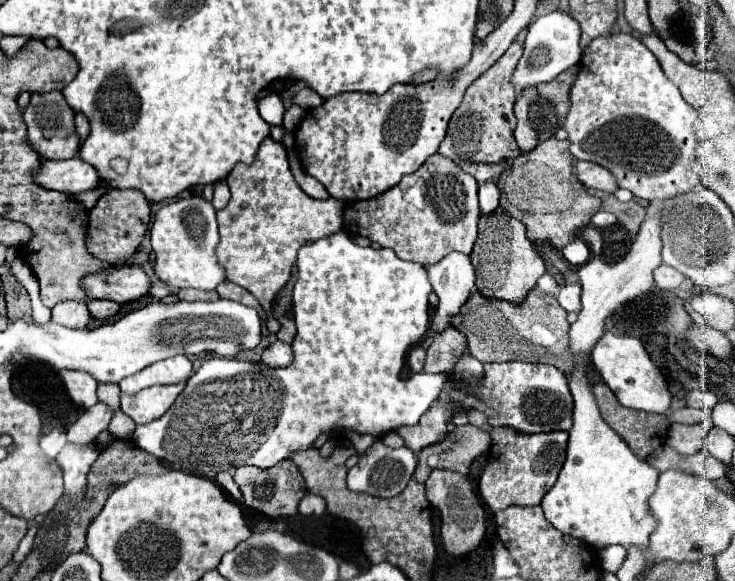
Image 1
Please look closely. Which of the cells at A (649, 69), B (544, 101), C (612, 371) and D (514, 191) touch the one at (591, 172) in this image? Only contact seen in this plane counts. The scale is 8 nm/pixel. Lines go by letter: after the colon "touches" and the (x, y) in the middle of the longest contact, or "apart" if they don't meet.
A: touches (602, 167)
B: apart
C: apart
D: touches (577, 177)

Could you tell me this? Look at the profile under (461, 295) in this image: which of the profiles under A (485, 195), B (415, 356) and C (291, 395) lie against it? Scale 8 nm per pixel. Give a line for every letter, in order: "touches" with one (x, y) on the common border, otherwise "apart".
A: apart
B: apart
C: touches (428, 279)

